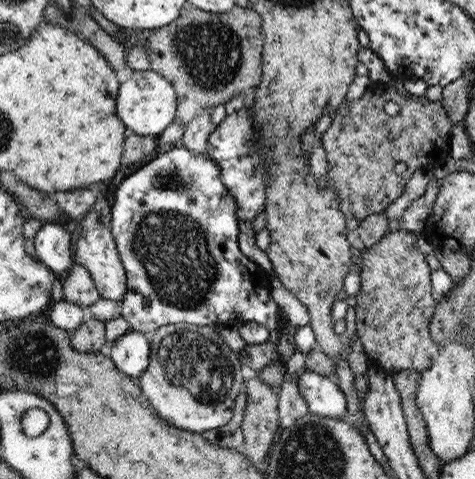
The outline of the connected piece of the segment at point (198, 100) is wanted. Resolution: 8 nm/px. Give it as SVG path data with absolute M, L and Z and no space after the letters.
M187 4L174 23L157 29L128 29L128 36L115 39L131 51L134 44L150 46L150 69L160 73L175 87L178 97L177 123L183 130L191 126L196 115L204 109L213 110L237 94L260 83L263 78L262 17L250 6L236 5L224 13L206 12Z

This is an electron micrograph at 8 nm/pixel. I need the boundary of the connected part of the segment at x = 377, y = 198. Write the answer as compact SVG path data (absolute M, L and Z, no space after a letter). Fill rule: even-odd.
M373 81L362 97L342 103L338 112L333 115L332 123L322 135L321 143L326 153L327 179L339 193L343 214L358 218L362 222L368 215L384 212L399 197L410 195L408 183L411 182L412 175L420 169L434 169L450 157L450 147L444 152L444 134L452 130L452 123L448 120L441 100L431 101L425 94L406 97L393 85L379 81ZM389 100L400 106L400 111L394 117L384 111L384 104Z

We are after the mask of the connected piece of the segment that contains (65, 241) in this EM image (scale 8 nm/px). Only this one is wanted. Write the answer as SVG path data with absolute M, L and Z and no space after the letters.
M46 223L35 236L36 257L57 274L70 272L72 254L70 254L70 234L63 224Z

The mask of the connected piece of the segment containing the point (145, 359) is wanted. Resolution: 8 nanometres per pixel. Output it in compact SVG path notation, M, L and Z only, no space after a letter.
M130 330L112 342L111 359L128 376L138 382L140 374L150 364L150 337Z

